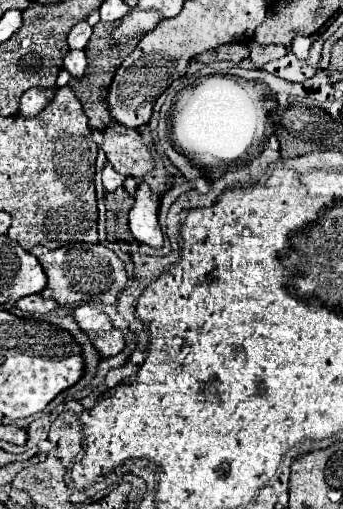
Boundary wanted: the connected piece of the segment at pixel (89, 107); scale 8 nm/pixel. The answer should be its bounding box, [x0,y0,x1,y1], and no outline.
[69,20,139,130]

